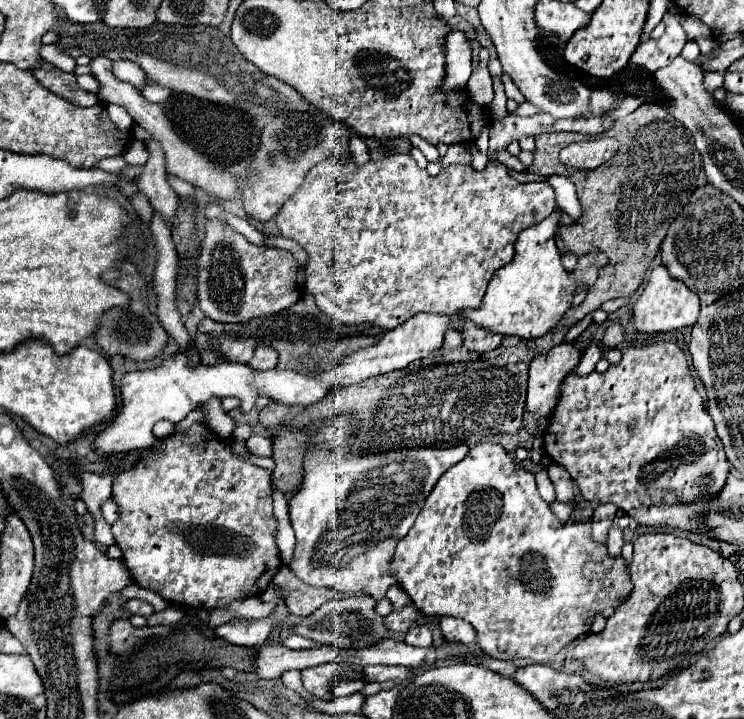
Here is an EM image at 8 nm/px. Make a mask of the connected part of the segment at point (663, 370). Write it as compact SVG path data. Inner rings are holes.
M672 342L624 348L620 364L610 366L604 374L568 374L560 386L560 402L542 438L548 456L570 472L584 500L592 504L610 502L636 518L640 510L654 508L666 498L686 502L712 498L720 492L728 474L722 442L696 390L686 354Z

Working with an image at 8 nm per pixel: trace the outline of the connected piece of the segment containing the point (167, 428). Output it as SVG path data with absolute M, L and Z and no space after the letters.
M160 420L154 424L154 436L156 438L168 438L174 432L174 424L168 420Z

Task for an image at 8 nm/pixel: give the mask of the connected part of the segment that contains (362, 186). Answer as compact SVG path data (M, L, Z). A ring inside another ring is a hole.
M352 154L346 156L334 156L326 158L324 162L316 164L304 178L298 192L282 206L282 210L276 216L276 224L280 230L280 236L294 240L298 246L302 246L308 254L306 262L306 292L314 296L320 310L330 314L333 320L342 324L362 324L368 322L372 326L392 330L400 326L404 320L408 320L416 312L436 312L436 314L454 314L462 308L478 308L480 300L486 292L486 286L492 278L492 274L508 264L514 258L514 240L520 230L542 222L546 216L550 216L556 208L554 190L546 182L528 182L520 184L512 176L508 176L508 168L500 162L488 162L484 170L474 170L470 164L450 164L444 168L438 176L430 176L426 170L418 168L416 160L410 154L384 154L378 160L368 160L364 164L358 164Z

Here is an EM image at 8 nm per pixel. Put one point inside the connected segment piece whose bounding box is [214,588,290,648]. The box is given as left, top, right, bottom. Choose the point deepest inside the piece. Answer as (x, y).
(249, 633)

